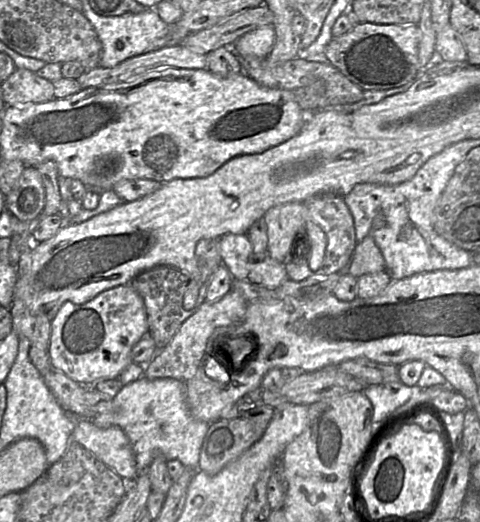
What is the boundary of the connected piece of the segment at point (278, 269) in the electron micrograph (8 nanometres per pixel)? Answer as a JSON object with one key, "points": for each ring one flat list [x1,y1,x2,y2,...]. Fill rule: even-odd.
{"points":[[227,234,219,239,222,264,233,279,275,289,287,279,285,263,276,261,270,255,257,255,247,234]]}

